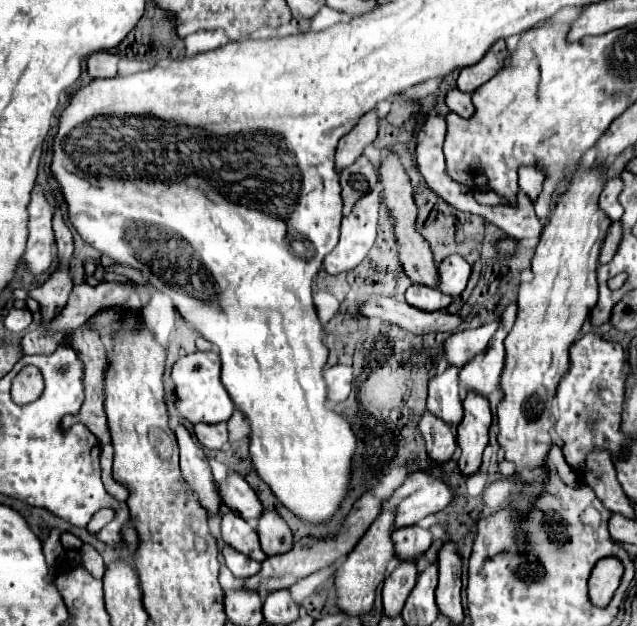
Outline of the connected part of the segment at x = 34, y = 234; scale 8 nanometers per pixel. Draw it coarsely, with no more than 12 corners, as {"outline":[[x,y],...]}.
{"outline":[[41,187],[29,203],[21,263],[35,275],[53,261],[53,211]]}

